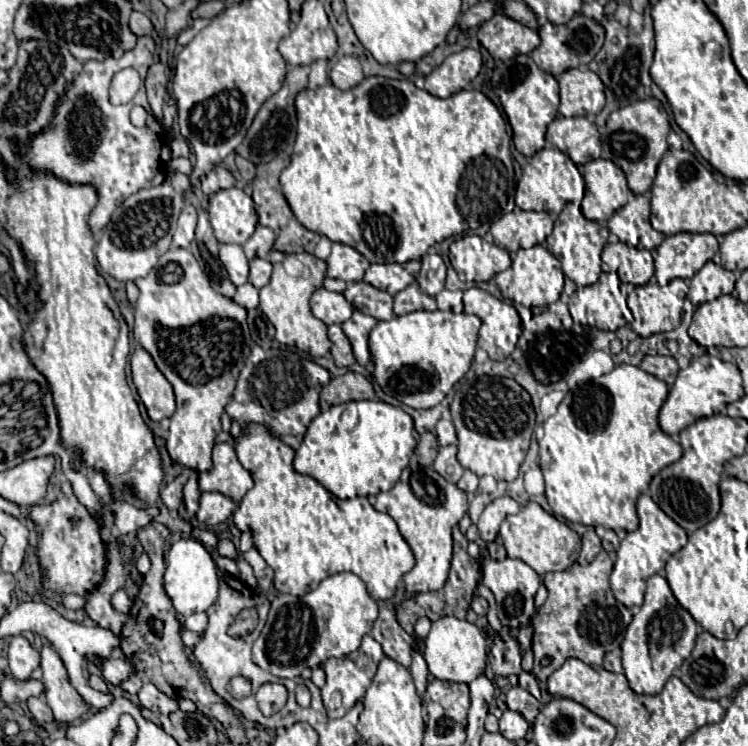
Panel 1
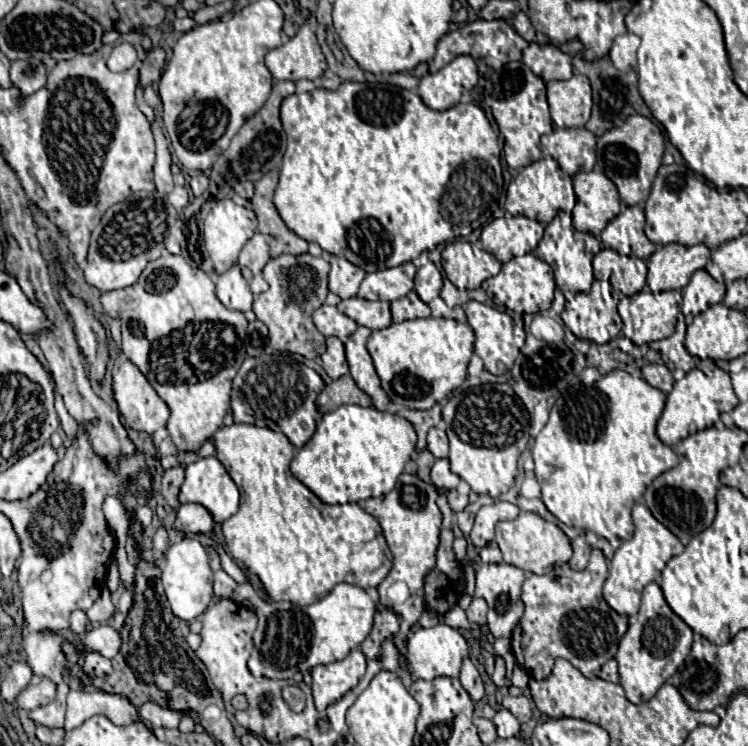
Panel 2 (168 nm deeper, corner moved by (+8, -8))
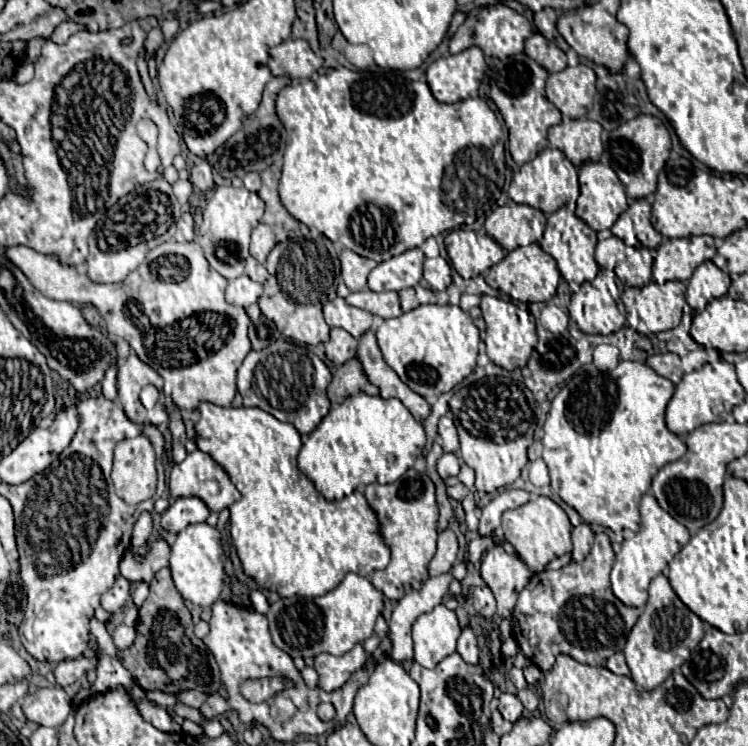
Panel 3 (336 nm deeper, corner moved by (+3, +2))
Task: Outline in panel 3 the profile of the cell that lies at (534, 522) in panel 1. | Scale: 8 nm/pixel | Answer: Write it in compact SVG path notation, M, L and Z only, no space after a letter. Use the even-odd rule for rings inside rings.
M538 496L520 508L506 510L506 514L502 516L502 528L508 542L518 550L520 558L526 562L526 566L532 572L542 572L548 566L548 562L572 550L572 540L570 540L572 524L566 512L546 496Z

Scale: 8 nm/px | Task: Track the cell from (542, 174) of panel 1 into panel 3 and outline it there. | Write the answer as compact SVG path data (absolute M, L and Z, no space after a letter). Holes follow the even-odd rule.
M556 148L542 150L532 162L526 162L518 174L512 178L508 196L518 204L528 204L532 208L542 210L544 214L556 212L560 206L571 204L575 207L576 198L580 194L578 187L578 168L572 166L572 162Z

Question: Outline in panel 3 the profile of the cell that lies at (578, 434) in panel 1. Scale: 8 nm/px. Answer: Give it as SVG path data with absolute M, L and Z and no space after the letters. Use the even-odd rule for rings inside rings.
M620 362L608 372L582 366L552 400L542 438L542 458L550 470L552 490L556 490L558 496L580 514L594 533L604 532L607 528L614 530L616 541L613 543L622 543L638 532L638 504L648 492L654 474L668 462L674 462L686 454L686 444L672 434L664 422L666 404L672 394L674 384L656 374L648 364Z

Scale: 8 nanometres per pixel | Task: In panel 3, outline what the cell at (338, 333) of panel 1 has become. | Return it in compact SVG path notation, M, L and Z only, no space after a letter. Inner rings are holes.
M342 328L330 330L330 340L326 342L326 358L334 362L334 366L342 366L350 358L356 356L358 342Z

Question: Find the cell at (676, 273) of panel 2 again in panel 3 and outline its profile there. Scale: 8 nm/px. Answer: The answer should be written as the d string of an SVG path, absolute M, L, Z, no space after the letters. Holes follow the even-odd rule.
M690 236L690 238L668 238L654 252L652 276L658 284L668 280L686 282L690 274L702 262L716 254L712 236Z

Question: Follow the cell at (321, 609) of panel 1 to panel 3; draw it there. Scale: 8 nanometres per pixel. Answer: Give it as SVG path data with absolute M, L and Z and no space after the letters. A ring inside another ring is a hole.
M346 574L346 578L328 594L318 598L280 598L270 606L266 618L270 622L272 640L278 648L286 650L292 658L304 658L310 666L314 656L328 652L342 656L352 650L354 644L364 642L374 634L376 618L384 608L384 594L372 586L372 582L360 574Z

